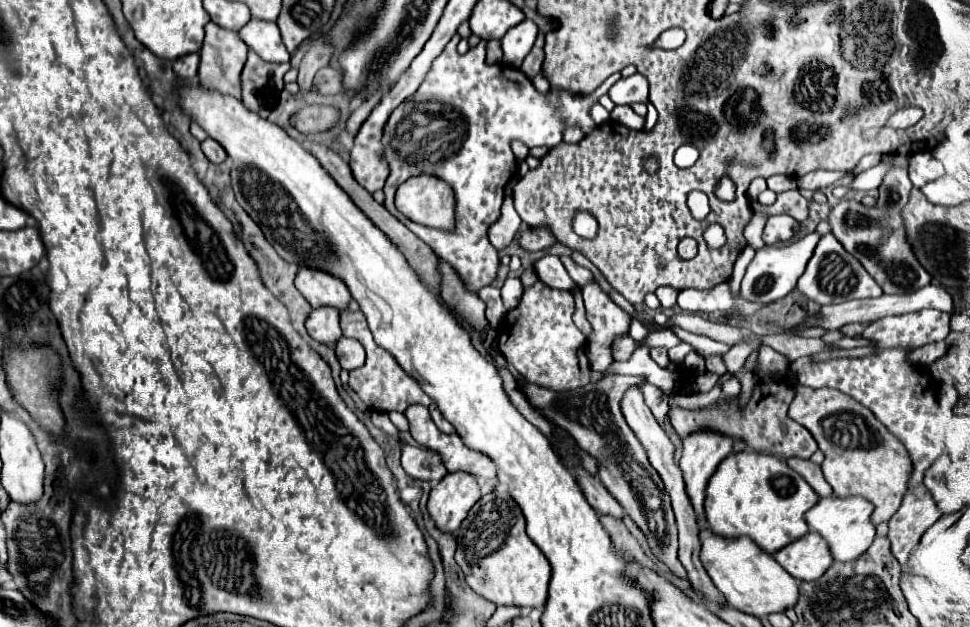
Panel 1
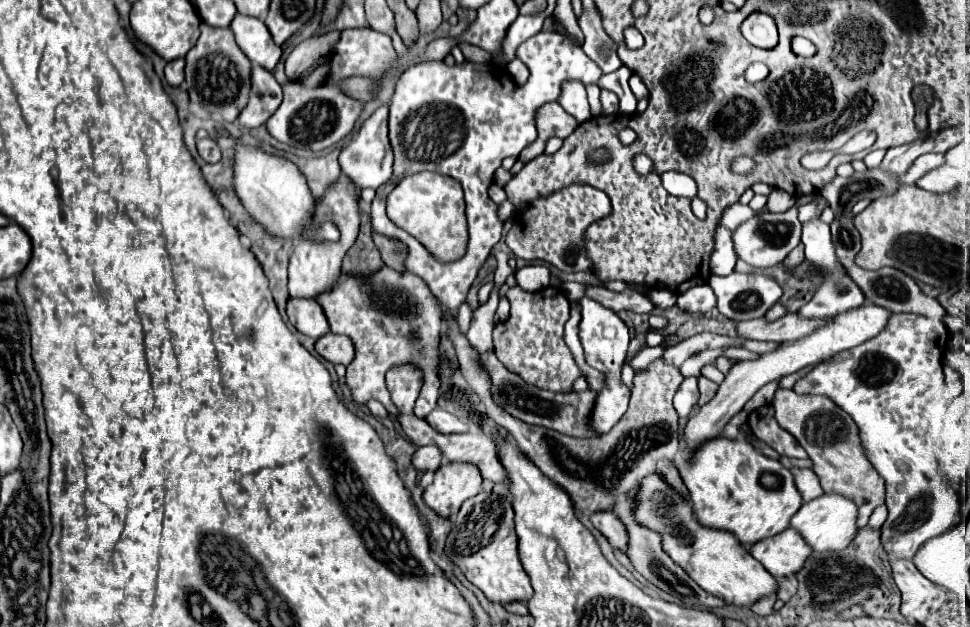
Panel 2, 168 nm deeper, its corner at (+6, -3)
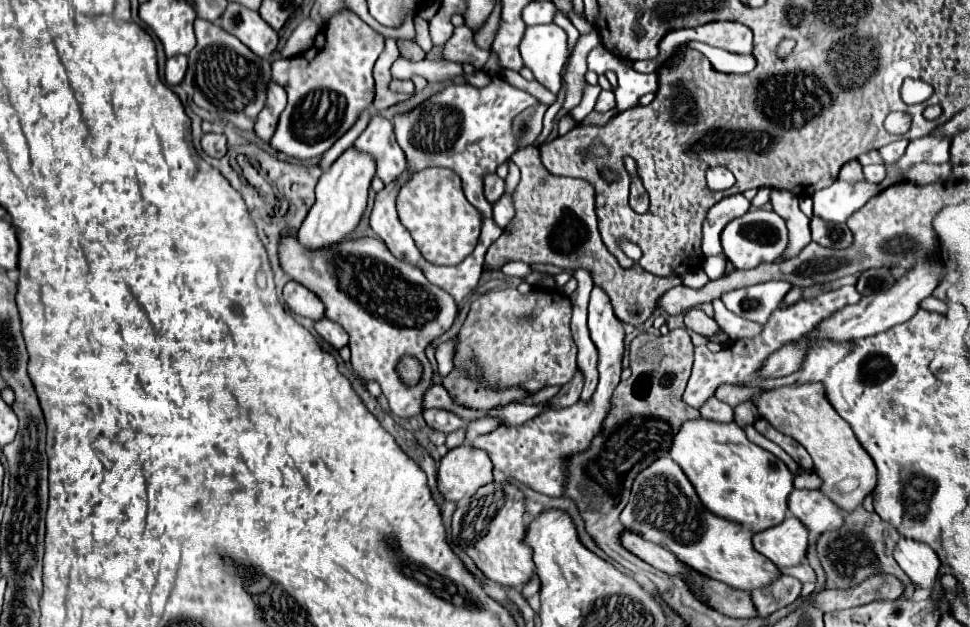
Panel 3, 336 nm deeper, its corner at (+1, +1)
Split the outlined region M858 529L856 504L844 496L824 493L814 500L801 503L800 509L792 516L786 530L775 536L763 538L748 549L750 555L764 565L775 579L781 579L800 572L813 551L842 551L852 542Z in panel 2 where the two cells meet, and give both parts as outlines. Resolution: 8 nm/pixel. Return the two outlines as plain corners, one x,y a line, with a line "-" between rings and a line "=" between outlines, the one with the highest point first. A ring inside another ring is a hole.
824,493
801,503
798,512
790,519
789,527
797,530
815,552
840,552
849,546
858,532
857,507
844,496
=
792,527
763,538
748,549
750,555
764,565
775,579
796,575
813,552
812,547

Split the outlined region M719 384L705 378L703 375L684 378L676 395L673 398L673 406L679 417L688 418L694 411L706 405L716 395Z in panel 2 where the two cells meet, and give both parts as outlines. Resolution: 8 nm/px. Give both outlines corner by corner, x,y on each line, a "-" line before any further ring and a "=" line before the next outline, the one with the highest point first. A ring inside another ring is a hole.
703,375
699,377
699,392
700,397
697,402
697,407
695,407
695,411
699,411
699,409
706,405
710,399
716,395
716,391
718,391
719,384
711,381
708,378
705,378
=
689,376
684,378
676,395
673,398
673,406
679,417
688,418
695,411
700,397
699,377

